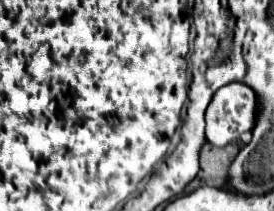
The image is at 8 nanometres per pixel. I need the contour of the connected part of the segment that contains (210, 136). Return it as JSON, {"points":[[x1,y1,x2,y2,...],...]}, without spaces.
{"points":[[227,84,219,88,207,108,207,142,225,148,239,140,243,132,255,126,257,96,245,84]]}

